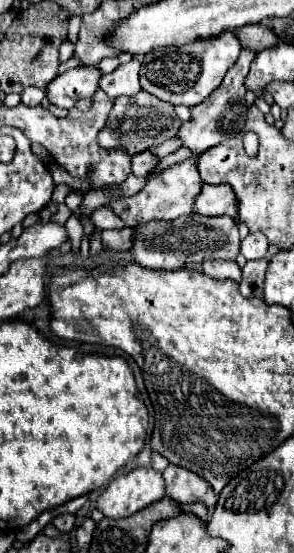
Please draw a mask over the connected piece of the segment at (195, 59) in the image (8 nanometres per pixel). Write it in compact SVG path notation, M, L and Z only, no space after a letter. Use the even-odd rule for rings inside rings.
M223 32L223 36L217 36L215 40L197 40L195 44L149 52L143 56L143 68L139 74L141 88L173 106L183 104L193 108L221 84L227 70L237 62L239 52L241 42L233 32Z

